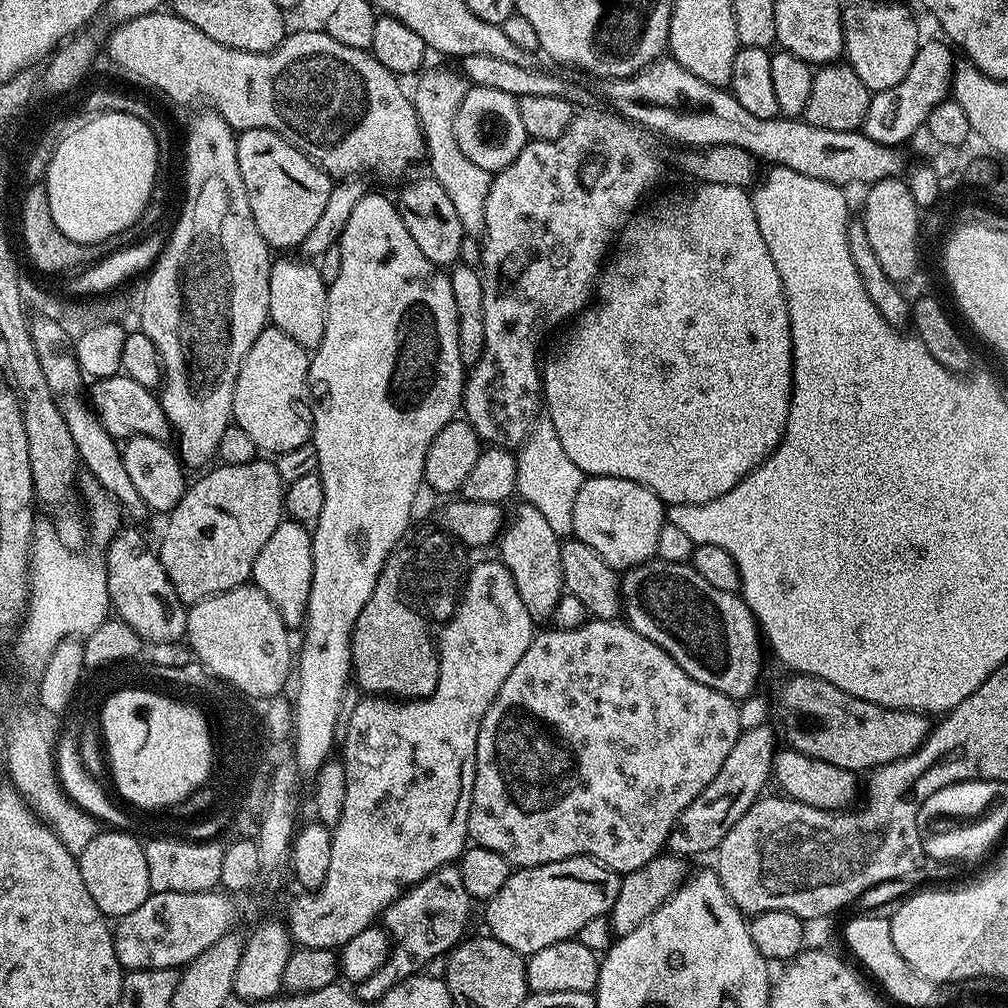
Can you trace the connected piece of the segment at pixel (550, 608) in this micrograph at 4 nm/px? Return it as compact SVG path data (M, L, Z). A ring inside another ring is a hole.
M523 502L517 505L498 537L498 559L510 570L514 586L518 586L518 598L522 598L522 606L526 606L533 622L548 622L566 592L562 578L562 537L554 534L554 529L546 523L546 518L542 518L539 510L534 510L534 506Z

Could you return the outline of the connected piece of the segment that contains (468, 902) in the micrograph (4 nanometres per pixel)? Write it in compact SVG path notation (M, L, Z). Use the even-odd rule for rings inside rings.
M445 866L431 872L417 884L407 888L389 908L382 913L382 927L388 933L391 944L388 960L366 982L358 986L358 995L362 1000L382 998L398 982L417 975L431 960L443 957L465 939L464 927L468 924L468 911L474 907L474 901L468 895L466 886L462 886L462 874L459 867Z

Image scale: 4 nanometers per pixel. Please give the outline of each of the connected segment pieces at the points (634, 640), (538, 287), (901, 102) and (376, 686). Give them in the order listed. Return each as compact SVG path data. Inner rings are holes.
M592 618L580 628L574 630L562 630L553 627L551 631L537 631L533 635L526 654L522 654L518 666L514 666L514 670L510 670L510 678L506 678L506 682L502 682L502 690L498 690L494 702L488 707L482 718L478 730L478 742L476 743L476 773L474 774L470 814L468 815L468 835L473 845L486 850L494 850L494 854L502 854L502 858L506 858L506 862L512 865L513 869L542 866L546 862L558 862L571 856L590 856L593 860L600 861L617 874L627 874L638 870L638 866L646 866L646 862L650 862L655 856L659 856L665 851L668 834L675 826L676 819L682 814L682 810L686 810L686 806L690 806L690 802L694 802L694 798L698 798L700 791L706 786L710 786L714 774L718 774L718 770L722 770L722 762L726 762L726 754L730 754L730 750L734 750L734 742L738 742L742 731L740 712L736 709L739 707L737 701L732 700L726 694L722 694L710 686L702 686L702 682L690 678L690 674L686 674L686 670L682 670L682 666L678 666L678 662L674 662L674 658L670 658L670 654L666 654L666 650L662 650L662 646L650 642L650 638L642 638L642 634L638 634L638 630L634 630L627 622L621 622L619 619L597 620Z
M605 112L573 115L570 126L558 138L525 144L518 158L492 177L481 250L486 342L478 362L467 369L462 401L463 419L489 445L512 450L528 437L542 412L540 347L544 339L559 324L571 316L579 317L589 307L618 233L641 207L644 191L660 180L664 164L653 133Z
M925 39L918 54L914 54L914 62L910 65L906 78L902 78L898 86L890 86L890 90L882 90L873 95L866 110L862 129L864 135L879 144L904 146L919 128L921 131L927 125L930 110L934 110L938 102L949 99L952 91L952 74L958 60L957 57L952 57L953 49L943 39L940 40Z
M435 530L436 532L428 532L425 536L417 538L413 544L404 542L397 547L395 552L391 552L386 558L386 562L382 566L382 570L378 574L378 582L374 582L374 594L370 594L370 598L366 602L366 606L362 606L362 614L358 614L358 622L352 631L352 676L354 684L364 691L364 694L371 694L376 698L403 698L404 700L424 700L427 696L432 696L434 690L438 686L438 674L440 673L440 654L437 645L434 643L434 636L428 633L428 624L424 620L440 620L439 622L447 622L451 620L453 612L456 610L457 601L452 600L451 588L459 589L465 583L466 573L469 571L469 561L464 561L466 549L463 544L452 539L447 532L443 530Z

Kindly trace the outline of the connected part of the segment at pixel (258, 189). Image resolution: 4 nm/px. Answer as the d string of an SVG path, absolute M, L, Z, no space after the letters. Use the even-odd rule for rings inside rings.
M255 128L239 133L236 138L238 170L250 198L250 210L258 234L269 249L299 249L300 243L314 230L322 210L330 202L334 180L312 159L300 152L289 140L282 139L268 128Z

